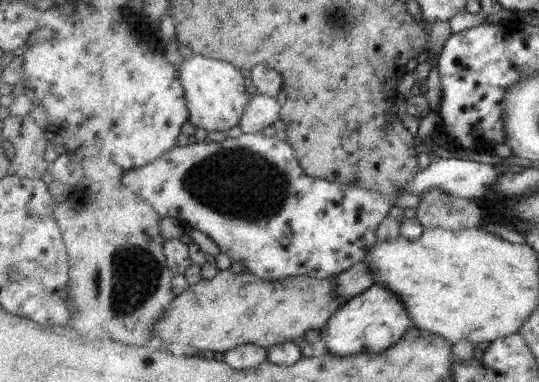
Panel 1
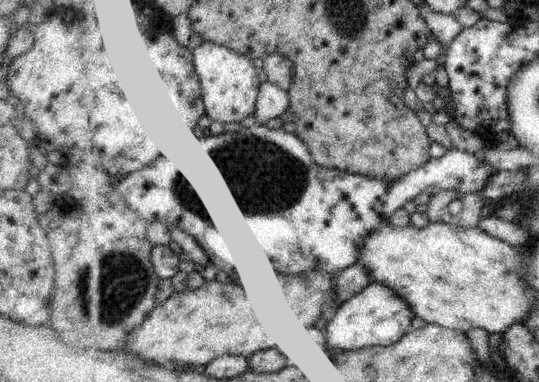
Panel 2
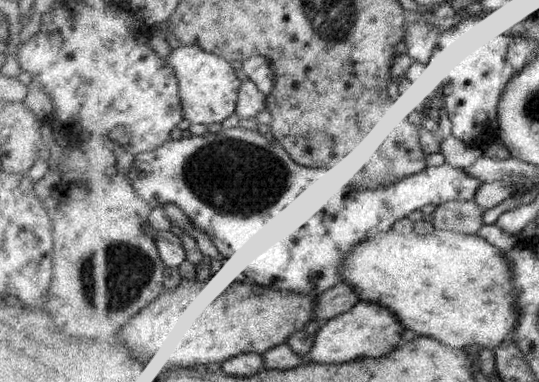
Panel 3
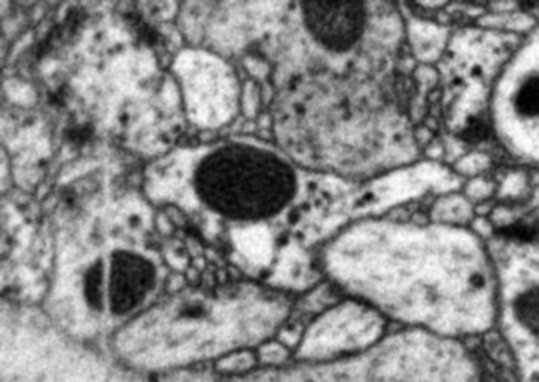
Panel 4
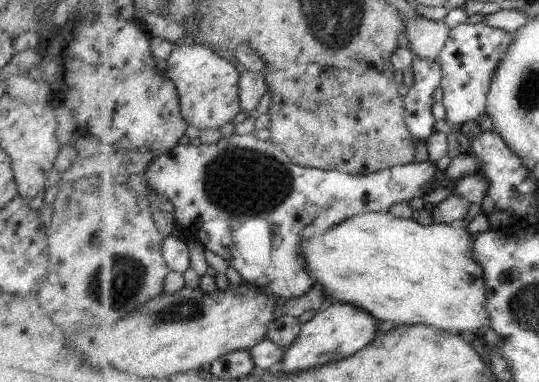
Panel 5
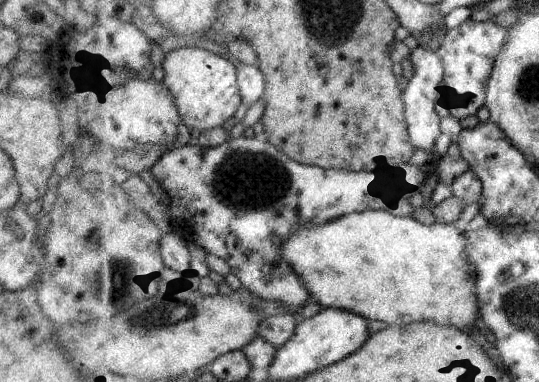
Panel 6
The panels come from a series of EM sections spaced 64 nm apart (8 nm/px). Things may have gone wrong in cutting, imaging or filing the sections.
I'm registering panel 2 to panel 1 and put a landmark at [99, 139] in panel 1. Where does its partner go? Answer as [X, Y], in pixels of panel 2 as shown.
[80, 149]

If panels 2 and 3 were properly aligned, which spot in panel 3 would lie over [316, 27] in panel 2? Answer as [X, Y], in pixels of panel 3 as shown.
[300, 29]

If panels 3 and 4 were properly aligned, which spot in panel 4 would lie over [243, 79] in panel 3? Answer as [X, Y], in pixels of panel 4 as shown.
[246, 83]

